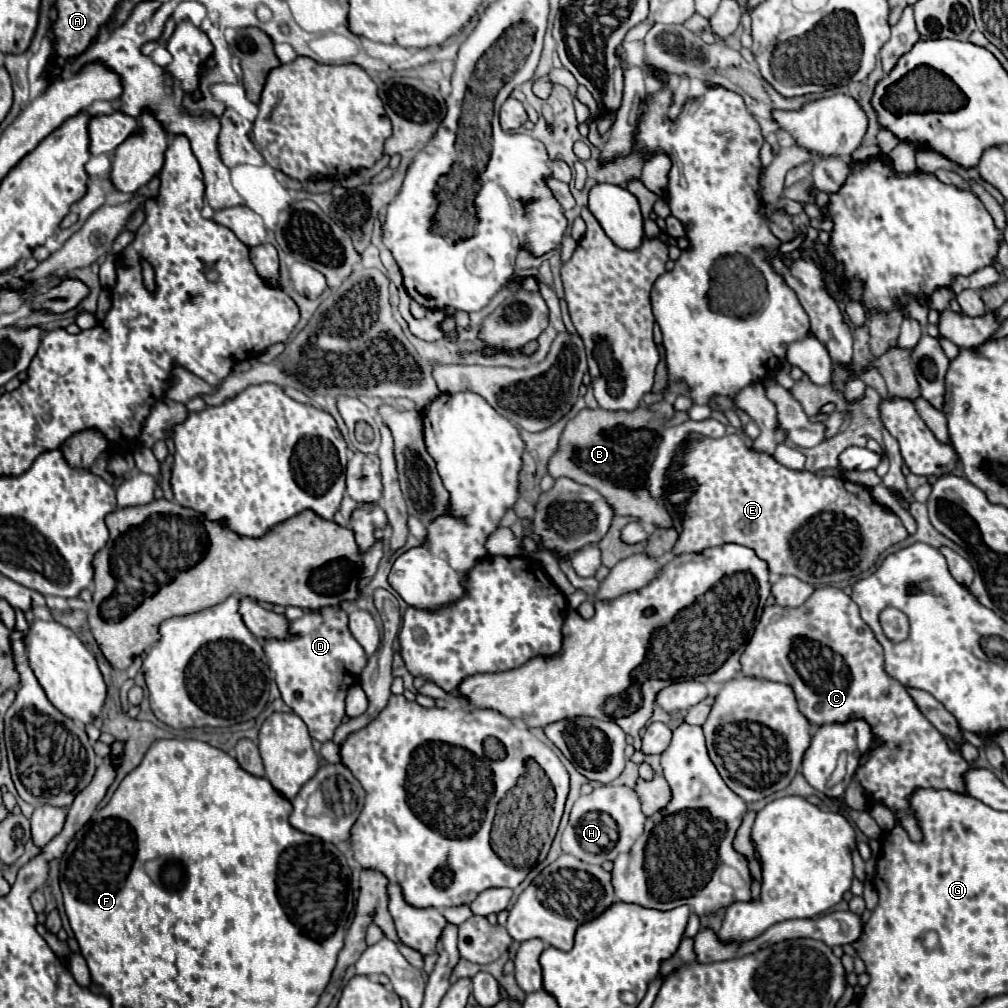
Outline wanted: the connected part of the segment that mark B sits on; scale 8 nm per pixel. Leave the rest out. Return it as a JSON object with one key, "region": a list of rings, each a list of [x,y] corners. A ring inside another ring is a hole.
{"region":[[[665,400],[651,406],[637,406],[631,412],[609,412],[601,408],[581,410],[565,424],[559,446],[549,458],[547,472],[553,478],[565,476],[591,486],[607,498],[617,516],[639,518],[647,528],[673,528],[673,518],[667,508],[653,500],[647,490],[647,472],[661,440],[661,430],[671,416],[673,406]]]}

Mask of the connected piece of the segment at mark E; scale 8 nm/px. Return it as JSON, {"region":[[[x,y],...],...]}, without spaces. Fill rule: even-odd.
{"region":[[[727,434],[717,440],[703,438],[699,442],[689,442],[685,458],[673,476],[671,490],[681,492],[671,492],[667,502],[681,518],[683,528],[673,548],[675,554],[701,552],[725,542],[737,542],[753,548],[757,556],[769,564],[771,574],[791,574],[815,586],[851,580],[867,572],[887,548],[909,536],[901,518],[875,502],[869,488],[839,476],[817,476],[807,470],[789,470],[775,462],[773,456],[747,448],[737,434]]]}

